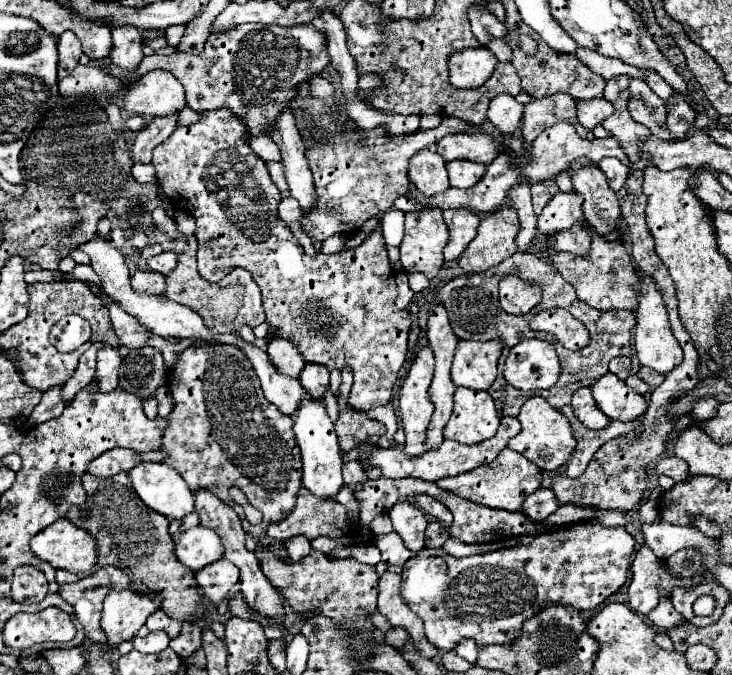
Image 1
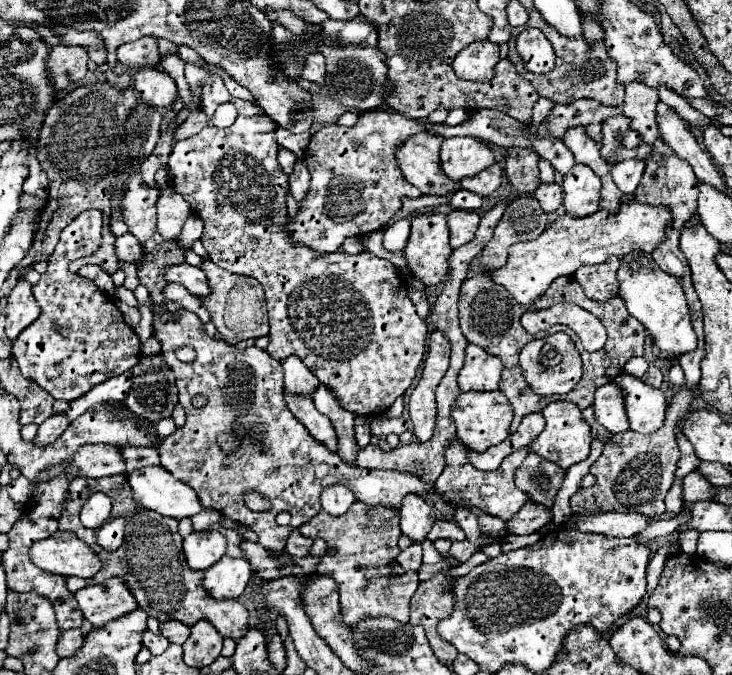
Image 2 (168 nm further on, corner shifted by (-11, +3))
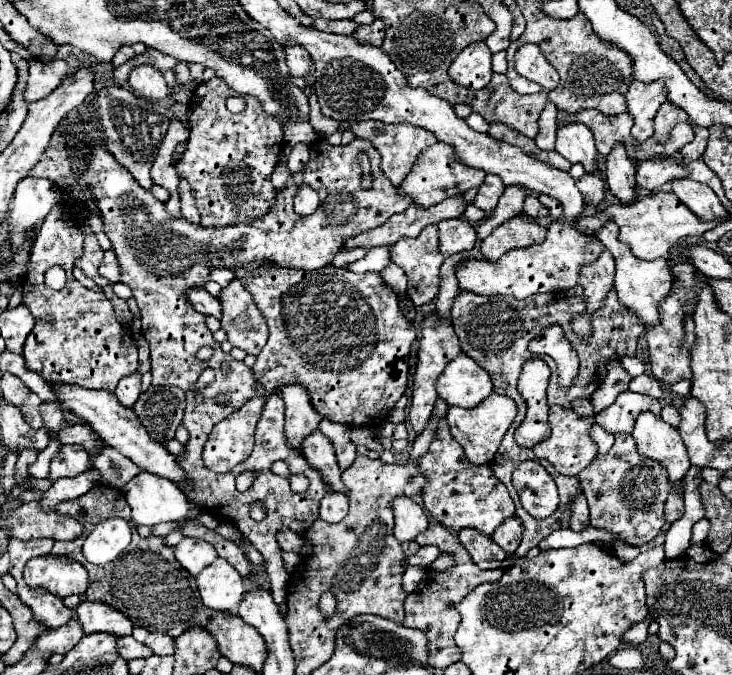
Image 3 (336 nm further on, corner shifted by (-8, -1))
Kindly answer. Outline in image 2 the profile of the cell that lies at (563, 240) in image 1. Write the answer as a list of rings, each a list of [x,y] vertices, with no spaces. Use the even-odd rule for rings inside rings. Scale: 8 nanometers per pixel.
[[[639,201],[623,203],[615,215],[603,209],[587,217],[561,215],[537,239],[515,243],[509,249],[505,267],[489,271],[489,275],[495,283],[503,285],[517,299],[517,303],[533,305],[533,301],[539,299],[557,277],[573,275],[583,265],[599,265],[609,255],[623,257],[633,249],[653,253],[665,241],[665,229],[671,223],[673,217],[667,207],[643,205]]]

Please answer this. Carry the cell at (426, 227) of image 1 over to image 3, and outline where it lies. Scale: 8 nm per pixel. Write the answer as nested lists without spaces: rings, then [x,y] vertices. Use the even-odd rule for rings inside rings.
[[[424,227],[418,237],[402,237],[392,245],[392,261],[404,269],[408,277],[408,297],[412,303],[430,303],[440,287],[440,265],[444,263],[444,255],[438,247],[438,227]]]

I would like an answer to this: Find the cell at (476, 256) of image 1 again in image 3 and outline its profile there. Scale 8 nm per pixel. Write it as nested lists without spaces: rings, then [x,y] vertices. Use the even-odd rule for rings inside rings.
[[[516,215],[498,225],[482,243],[480,251],[488,261],[498,261],[506,251],[516,247],[528,247],[544,239],[546,229],[528,215]]]

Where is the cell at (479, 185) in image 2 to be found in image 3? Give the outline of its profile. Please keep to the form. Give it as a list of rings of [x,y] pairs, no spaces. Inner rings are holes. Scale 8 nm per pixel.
[[[486,175],[484,183],[478,187],[478,193],[476,193],[476,199],[474,199],[474,205],[486,213],[490,213],[496,203],[498,203],[498,197],[502,195],[504,191],[504,183],[498,175]]]

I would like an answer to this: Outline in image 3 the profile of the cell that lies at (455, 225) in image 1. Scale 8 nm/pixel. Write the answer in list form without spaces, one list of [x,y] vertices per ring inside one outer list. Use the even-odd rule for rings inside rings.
[[[464,217],[440,221],[438,235],[440,235],[440,251],[444,257],[472,249],[476,245],[476,229]]]

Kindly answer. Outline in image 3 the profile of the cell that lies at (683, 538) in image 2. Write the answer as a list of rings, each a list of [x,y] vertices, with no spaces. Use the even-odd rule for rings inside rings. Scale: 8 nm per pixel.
[[[700,519],[700,521],[696,521],[694,527],[692,527],[692,539],[690,539],[690,543],[692,543],[692,545],[702,545],[702,543],[706,541],[706,533],[708,533],[708,529],[710,529],[708,519]]]

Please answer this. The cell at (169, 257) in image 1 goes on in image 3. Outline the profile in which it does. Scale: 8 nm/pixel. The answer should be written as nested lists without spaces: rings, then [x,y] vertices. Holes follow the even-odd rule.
[[[192,287],[192,289],[186,291],[186,297],[188,297],[188,303],[190,303],[198,313],[220,317],[220,301],[218,301],[216,297],[212,297],[206,289],[202,289],[202,287]]]

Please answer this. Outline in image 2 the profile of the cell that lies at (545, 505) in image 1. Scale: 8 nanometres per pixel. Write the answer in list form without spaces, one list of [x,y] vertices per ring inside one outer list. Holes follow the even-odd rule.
[[[527,501],[517,515],[513,515],[509,521],[505,521],[505,531],[509,535],[531,535],[549,521],[551,521],[549,509]]]

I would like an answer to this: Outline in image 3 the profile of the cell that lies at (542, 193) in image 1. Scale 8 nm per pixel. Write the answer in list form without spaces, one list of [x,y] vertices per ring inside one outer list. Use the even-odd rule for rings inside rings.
[[[528,195],[526,197],[526,201],[524,201],[524,213],[526,215],[530,215],[530,217],[548,217],[550,215],[550,211],[548,211],[548,207],[544,207],[540,201],[538,201],[538,197],[534,197],[534,195]]]

